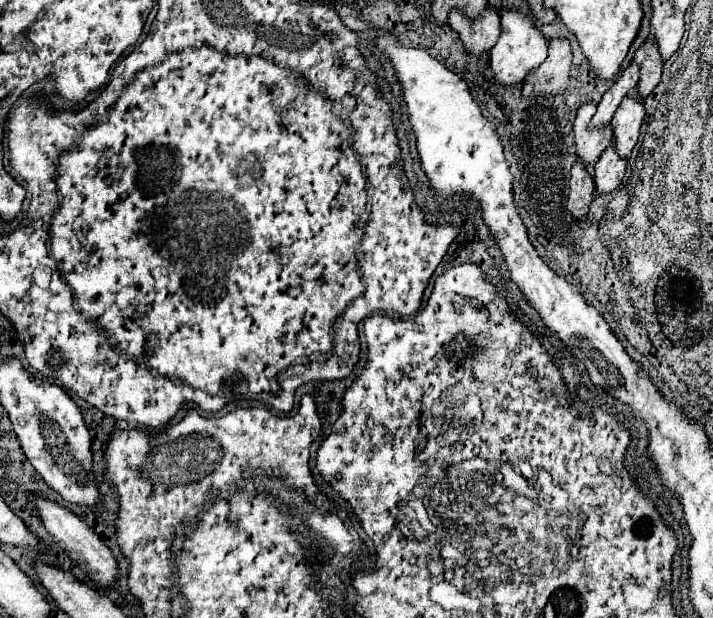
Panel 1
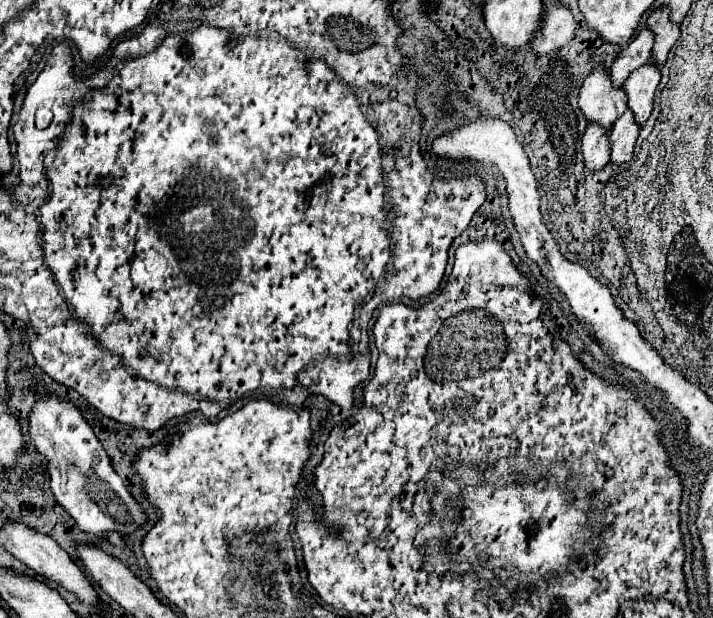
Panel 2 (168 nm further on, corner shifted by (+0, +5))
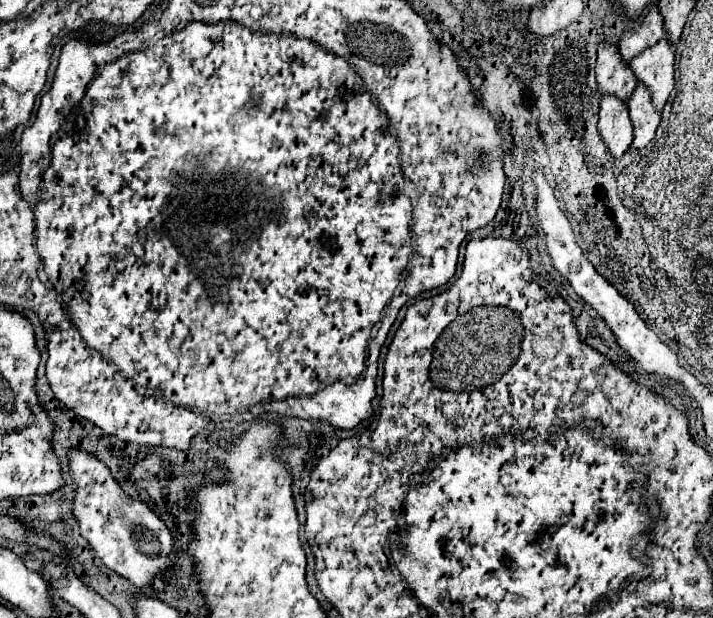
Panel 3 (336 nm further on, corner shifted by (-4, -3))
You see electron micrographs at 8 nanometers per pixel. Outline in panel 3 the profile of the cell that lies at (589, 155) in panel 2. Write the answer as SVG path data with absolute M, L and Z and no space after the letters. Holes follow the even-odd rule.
M603 95L599 111L599 133L615 157L621 157L629 149L633 141L633 123L627 101L621 101L613 95Z

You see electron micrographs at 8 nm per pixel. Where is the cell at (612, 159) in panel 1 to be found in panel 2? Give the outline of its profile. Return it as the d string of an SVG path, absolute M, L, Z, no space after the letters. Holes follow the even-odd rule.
M625 111L613 125L609 133L609 143L611 143L611 165L621 165L633 157L633 147L635 139L639 135L639 125L633 119L631 111Z

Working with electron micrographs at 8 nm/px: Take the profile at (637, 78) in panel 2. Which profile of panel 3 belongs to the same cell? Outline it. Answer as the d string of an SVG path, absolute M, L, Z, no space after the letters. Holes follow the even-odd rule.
M665 37L657 41L657 45L645 49L641 55L633 57L629 63L635 71L637 79L645 83L653 93L653 105L657 111L663 109L671 89L673 89L673 63L675 63L675 47Z

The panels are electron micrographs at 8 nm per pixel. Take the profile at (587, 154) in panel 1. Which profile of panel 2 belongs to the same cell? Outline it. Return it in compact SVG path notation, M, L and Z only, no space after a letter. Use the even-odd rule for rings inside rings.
M599 67L581 85L579 109L585 113L587 123L597 123L605 131L627 109L627 97L623 89L611 85L609 75Z

